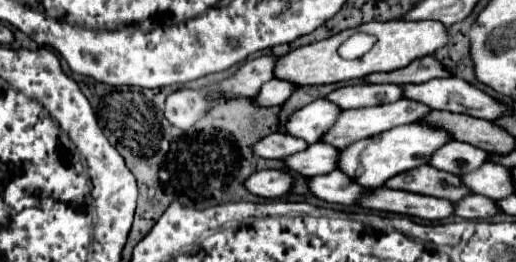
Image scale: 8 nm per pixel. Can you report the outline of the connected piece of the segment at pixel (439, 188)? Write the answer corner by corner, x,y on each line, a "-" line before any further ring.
415,167
411,171
405,171
403,175
391,177
385,185
389,189
401,189
401,191
413,191
419,195
441,197
453,203
471,195
467,187
463,187
461,177
455,177
447,171
439,171
435,167

